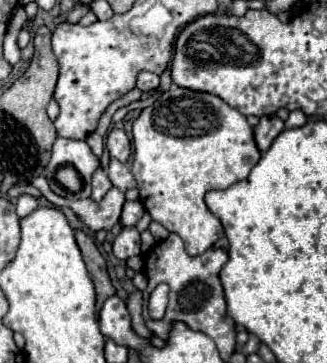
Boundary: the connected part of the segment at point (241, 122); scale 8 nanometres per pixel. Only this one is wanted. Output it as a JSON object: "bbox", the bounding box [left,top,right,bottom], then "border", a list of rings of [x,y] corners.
{"bbox":[132,85,262,255],"border":[[[172,85],[162,93],[152,105],[142,109],[140,117],[132,127],[134,143],[134,165],[132,173],[138,183],[140,201],[154,221],[162,223],[168,231],[182,237],[186,253],[200,255],[212,247],[222,235],[224,227],[216,215],[204,203],[204,195],[212,189],[228,189],[234,181],[246,179],[252,167],[260,161],[262,153],[254,141],[254,129],[248,125],[246,117],[222,101],[218,95],[200,93]]]}

